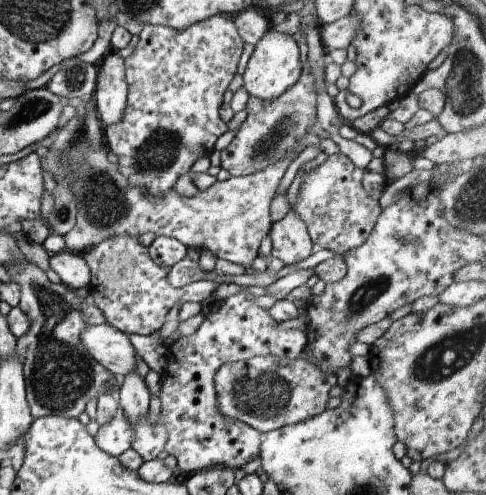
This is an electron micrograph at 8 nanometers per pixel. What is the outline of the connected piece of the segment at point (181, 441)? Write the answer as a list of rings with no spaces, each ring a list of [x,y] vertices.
[[[248,291],[241,292],[222,300],[222,304],[211,313],[204,316],[203,322],[196,333],[176,339],[167,351],[168,364],[161,374],[160,390],[161,418],[165,422],[168,438],[165,451],[177,460],[178,472],[193,474],[212,467],[228,467],[238,469],[247,462],[256,460],[259,456],[259,446],[262,434],[245,422],[226,418],[218,408],[217,392],[215,391],[215,373],[221,364],[248,360],[258,355],[270,355],[274,360],[292,360],[300,357],[305,350],[307,336],[305,332],[292,328],[278,330],[277,322],[254,303],[256,296]]]

